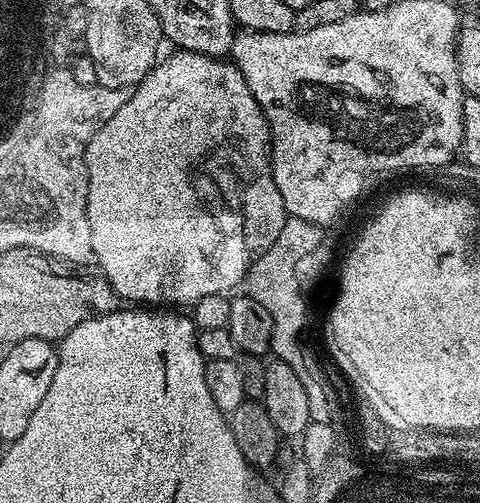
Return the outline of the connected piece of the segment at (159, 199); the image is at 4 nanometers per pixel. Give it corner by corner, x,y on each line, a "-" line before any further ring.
173,50
169,57
158,59
153,65
153,69
142,78
140,84
136,85
130,91
127,102
123,102
123,106
119,106
119,110
115,110
115,114
111,114
111,118
107,118
107,122
102,128
96,132
91,138
91,142
85,151
85,164
89,168
89,193
87,194
87,218
91,226
91,246
93,247
93,260
98,264
100,275
108,280
109,285
117,292
118,297
129,300
146,300
149,306
181,306
177,304
186,304
192,306
198,300
207,298
211,294
229,294
234,291
233,287
237,283
244,281
249,275
250,268
253,267
254,260
258,256
262,256
271,246
271,242
275,242
275,238
279,238
279,230
283,230
287,219
287,213
283,206
283,198
279,198
279,186
275,186
275,178
273,177
273,165
271,163
271,141
269,139
269,123
265,121
265,116
261,112
259,102
255,102
255,98
251,94
251,90
247,86
247,82
243,78
243,74
237,68
236,63
230,62
228,59
217,59
215,57
204,56
199,52
186,52
184,50

